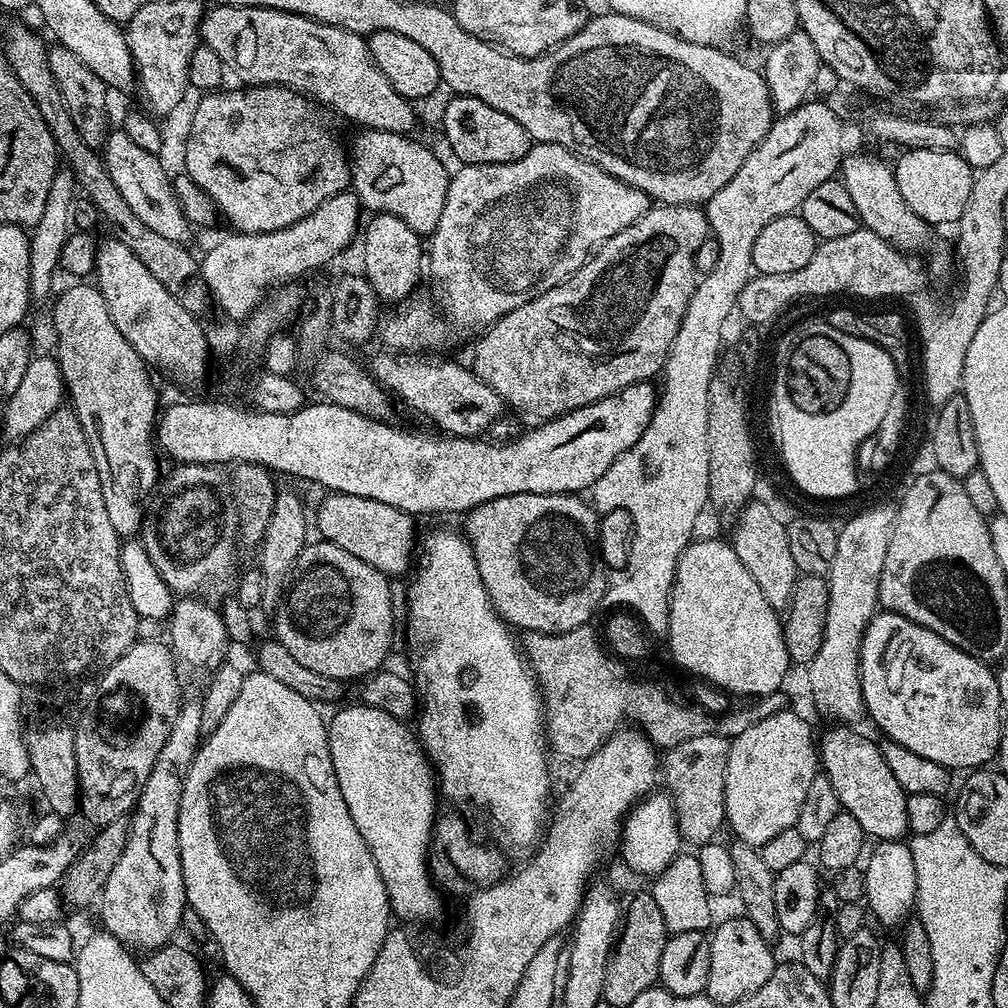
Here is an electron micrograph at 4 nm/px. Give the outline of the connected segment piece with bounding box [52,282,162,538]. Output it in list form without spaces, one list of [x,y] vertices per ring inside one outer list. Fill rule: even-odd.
[[[92,282],[73,284],[73,288],[55,297],[56,305],[52,308],[52,328],[56,331],[54,357],[60,364],[67,399],[72,399],[70,407],[78,422],[82,422],[94,454],[110,526],[114,526],[117,536],[132,538],[140,531],[146,501],[162,476],[156,465],[158,448],[154,443],[158,423],[156,388],[148,377],[149,365],[122,338],[122,330],[114,326],[99,288]]]

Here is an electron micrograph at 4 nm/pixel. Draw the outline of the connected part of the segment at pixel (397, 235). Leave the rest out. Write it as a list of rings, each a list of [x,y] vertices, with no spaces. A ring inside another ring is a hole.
[[[377,212],[371,219],[372,221],[369,224],[367,221],[366,227],[362,232],[362,240],[364,236],[363,275],[367,276],[368,281],[371,282],[376,295],[380,297],[381,301],[404,300],[415,290],[416,283],[420,280],[420,268],[422,272],[422,261],[426,256],[425,245],[422,243],[421,236],[414,230],[410,230],[410,226],[406,226],[406,222],[402,222],[402,218],[394,218],[394,214]]]

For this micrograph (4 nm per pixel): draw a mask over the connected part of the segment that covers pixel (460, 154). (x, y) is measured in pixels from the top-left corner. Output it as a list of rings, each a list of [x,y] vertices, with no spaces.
[[[453,95],[451,99],[444,108],[444,136],[461,165],[518,162],[532,149],[532,137],[510,114],[502,114],[502,110],[494,110],[473,96]]]

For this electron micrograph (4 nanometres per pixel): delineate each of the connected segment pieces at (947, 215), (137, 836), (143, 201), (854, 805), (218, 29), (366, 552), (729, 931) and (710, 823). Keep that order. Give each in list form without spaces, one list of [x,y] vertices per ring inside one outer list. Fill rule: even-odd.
[[[907,150],[897,164],[894,164],[898,190],[902,190],[902,198],[918,218],[922,218],[930,226],[936,224],[955,225],[960,219],[962,210],[966,210],[966,198],[970,198],[970,186],[974,169],[964,161],[959,151],[939,152],[938,150]]]
[[[185,699],[180,705],[178,714],[172,723],[170,738],[166,738],[166,746],[162,746],[162,754],[158,754],[158,762],[154,762],[154,770],[150,770],[150,778],[146,778],[146,786],[142,786],[140,796],[136,799],[136,807],[130,813],[126,846],[104,883],[104,891],[98,897],[100,904],[100,920],[103,931],[118,938],[120,943],[129,949],[144,948],[151,950],[169,943],[172,936],[180,928],[180,919],[186,913],[184,898],[184,879],[182,878],[182,862],[178,846],[178,806],[182,798],[184,773],[194,758],[196,749],[202,743],[200,735],[202,710],[199,699]]]
[[[112,130],[108,133],[108,139],[102,145],[104,166],[107,168],[114,186],[118,186],[118,194],[126,198],[126,206],[150,226],[150,230],[158,230],[162,238],[170,238],[181,242],[187,241],[190,225],[172,189],[170,172],[160,165],[160,156],[154,152],[142,150],[138,142],[134,142],[122,130]]]
[[[846,724],[828,726],[824,732],[824,740],[818,744],[818,760],[822,765],[823,775],[830,778],[830,786],[834,786],[834,794],[838,794],[843,811],[854,814],[855,820],[862,825],[865,837],[873,841],[904,840],[909,835],[906,822],[906,802],[908,793],[898,786],[890,766],[886,766],[886,758],[881,745],[875,744],[868,736],[856,732],[855,727]]]
[[[221,3],[217,8],[209,7],[200,19],[200,38],[218,58],[222,58],[225,69],[237,76],[237,81],[248,86],[277,84],[293,88],[301,96],[311,98],[325,109],[333,108],[340,116],[360,124],[361,129],[376,128],[379,132],[411,133],[416,124],[416,112],[398,90],[378,70],[374,58],[370,58],[367,39],[361,33],[351,32],[338,26],[323,24],[306,18],[302,14],[283,12],[273,8],[235,8]]]
[[[333,492],[325,495],[325,500],[321,502],[320,509],[314,516],[314,528],[321,532],[319,534],[325,541],[332,543],[354,554],[354,558],[362,558],[370,566],[374,566],[378,571],[384,573],[389,578],[400,576],[404,571],[411,569],[414,564],[414,552],[412,556],[412,547],[417,547],[418,536],[416,540],[417,521],[409,512],[398,510],[394,506],[386,506],[386,502],[374,502],[374,498],[358,498],[357,496],[344,496],[340,492]]]
[[[739,915],[721,924],[719,921],[710,936],[710,974],[706,994],[717,1006],[747,1001],[748,996],[758,990],[758,986],[770,982],[770,974],[774,974],[778,963],[778,957],[772,953],[773,945],[764,939],[758,926],[754,926],[747,915]]]
[[[702,734],[690,742],[678,742],[662,756],[662,784],[676,811],[676,825],[685,845],[703,846],[717,839],[716,831],[725,827],[724,791],[729,741],[722,736]]]

